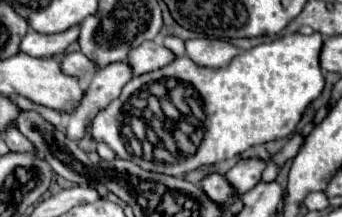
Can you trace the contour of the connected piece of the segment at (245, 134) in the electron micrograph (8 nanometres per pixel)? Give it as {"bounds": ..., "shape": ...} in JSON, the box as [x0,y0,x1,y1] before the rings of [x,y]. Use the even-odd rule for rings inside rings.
{"bounds":[88,35,324,177],"shape":[[[284,35],[270,43],[260,43],[240,55],[236,55],[228,67],[214,69],[214,67],[202,67],[196,65],[190,57],[176,57],[170,65],[132,77],[120,97],[116,97],[108,107],[100,109],[98,115],[92,119],[88,133],[96,141],[104,141],[120,159],[128,159],[138,163],[142,169],[156,171],[162,175],[180,177],[196,169],[208,169],[214,167],[220,161],[232,159],[240,153],[244,153],[248,147],[262,145],[276,139],[286,139],[298,125],[304,109],[320,95],[324,89],[324,77],[320,71],[320,47],[322,47],[322,35]],[[164,75],[176,75],[178,81],[192,85],[200,99],[202,99],[202,111],[204,111],[204,123],[202,121],[184,121],[178,119],[178,129],[172,129],[174,137],[178,139],[178,145],[174,145],[174,153],[170,161],[146,161],[136,159],[134,155],[128,155],[126,144],[121,136],[120,116],[123,105],[136,92],[152,79],[160,81]]]}

